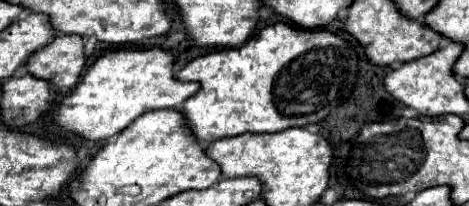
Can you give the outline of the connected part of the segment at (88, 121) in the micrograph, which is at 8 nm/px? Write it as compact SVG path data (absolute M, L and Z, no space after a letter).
M120 49L120 51L110 51L96 59L96 63L82 75L82 81L78 87L72 91L72 95L64 97L54 109L52 117L58 125L64 129L78 133L86 139L98 141L98 139L108 139L112 135L118 135L132 123L132 119L140 117L142 113L154 111L154 109L166 109L166 107L176 107L180 109L180 103L188 99L192 93L200 89L200 83L180 83L174 77L174 65L176 65L176 55L170 49Z

